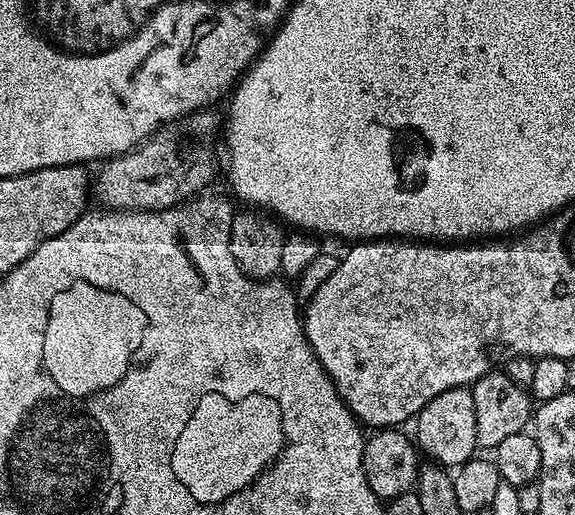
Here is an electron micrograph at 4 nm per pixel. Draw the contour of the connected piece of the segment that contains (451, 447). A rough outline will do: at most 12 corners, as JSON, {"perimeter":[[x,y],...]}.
{"perimeter":[[467,386],[438,392],[416,415],[414,441],[437,466],[477,453]]}

